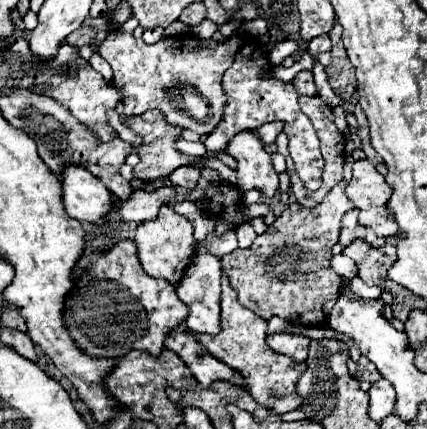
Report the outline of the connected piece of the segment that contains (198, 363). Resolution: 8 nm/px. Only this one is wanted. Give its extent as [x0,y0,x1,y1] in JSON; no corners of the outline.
[164,331,244,387]

